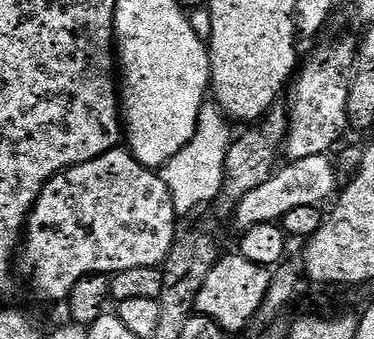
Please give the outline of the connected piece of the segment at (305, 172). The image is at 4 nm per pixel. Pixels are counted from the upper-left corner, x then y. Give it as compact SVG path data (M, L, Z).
M318 155L317 157L292 159L286 164L288 167L280 166L271 179L265 181L265 185L253 189L249 197L239 202L233 212L236 225L239 226L239 229L246 229L262 223L274 223L282 221L285 213L290 213L292 209L301 209L301 205L310 207L323 205L327 198L330 200L336 194L340 186L339 179L335 176L335 167L329 160L327 155Z

